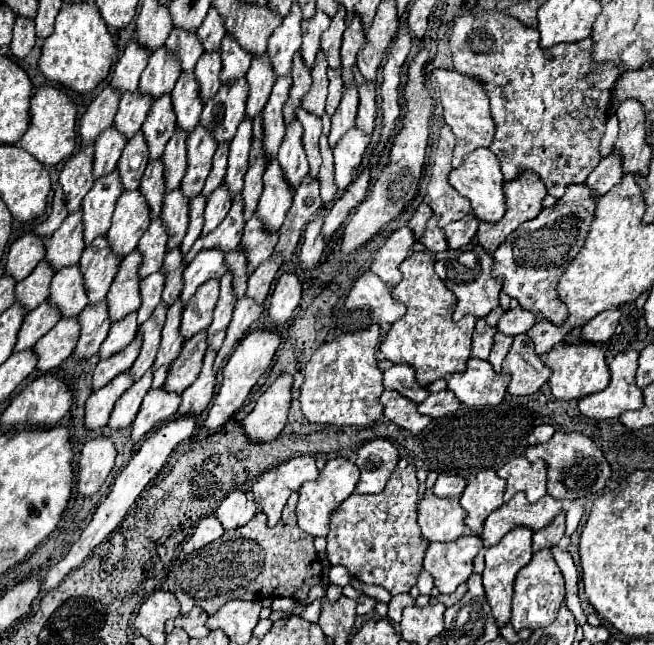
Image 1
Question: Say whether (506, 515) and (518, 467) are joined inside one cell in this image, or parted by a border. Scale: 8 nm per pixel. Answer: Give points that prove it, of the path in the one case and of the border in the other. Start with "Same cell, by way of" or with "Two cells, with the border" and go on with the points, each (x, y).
Two cells, with the border (504, 503), (509, 502), (509, 500), (511, 500), (511, 498), (513, 498), (513, 496), (515, 496), (515, 494), (518, 493)

